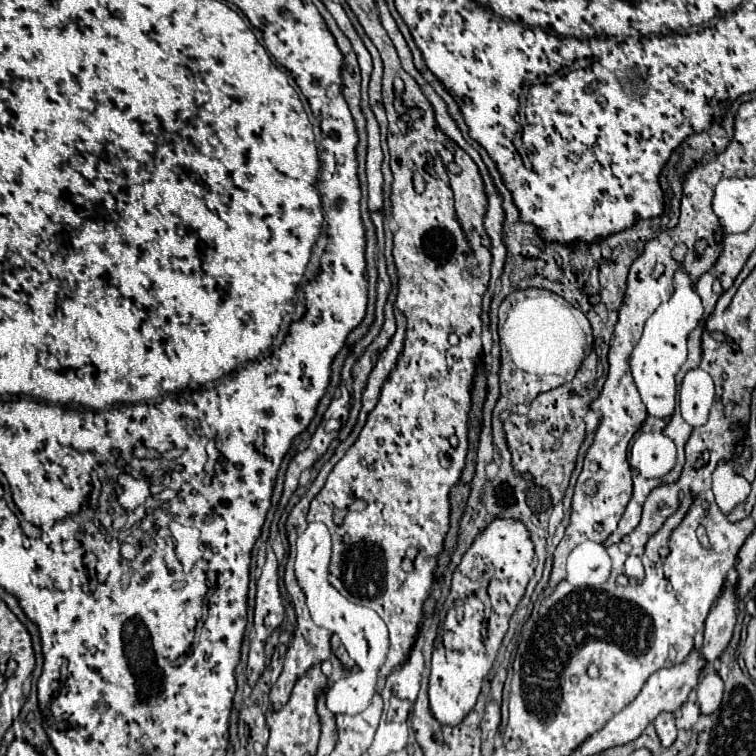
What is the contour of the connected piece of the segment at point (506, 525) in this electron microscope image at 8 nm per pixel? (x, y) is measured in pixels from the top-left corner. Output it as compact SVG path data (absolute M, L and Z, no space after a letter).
M494 517L472 541L452 575L444 633L436 641L430 671L430 709L438 721L456 725L474 707L480 683L492 669L508 621L534 575L534 543L520 519Z

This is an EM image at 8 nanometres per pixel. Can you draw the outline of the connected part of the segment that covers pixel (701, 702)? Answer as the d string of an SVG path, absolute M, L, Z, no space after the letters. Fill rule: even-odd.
M706 671L696 687L696 705L700 707L702 715L712 715L722 701L722 679L716 671Z

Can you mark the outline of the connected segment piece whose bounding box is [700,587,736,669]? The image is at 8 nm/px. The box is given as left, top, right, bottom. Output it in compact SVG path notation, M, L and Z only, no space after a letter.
M734 587L722 593L704 625L704 643L700 647L700 655L704 659L704 669L712 667L712 663L724 653L728 641L732 639L732 629L736 623L736 591Z

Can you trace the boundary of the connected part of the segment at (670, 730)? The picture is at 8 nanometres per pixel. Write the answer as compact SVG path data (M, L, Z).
M660 713L654 719L654 727L656 727L656 733L660 737L662 747L670 747L676 741L676 725L674 725L672 713Z

